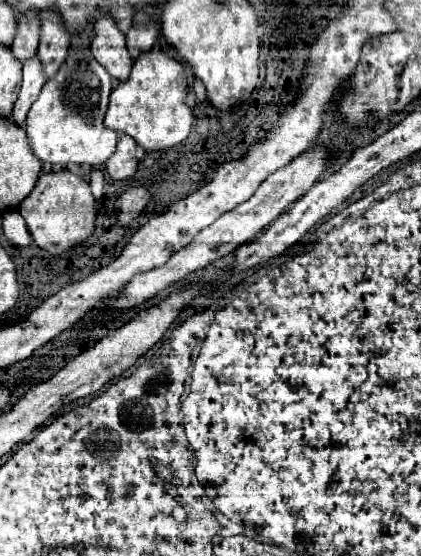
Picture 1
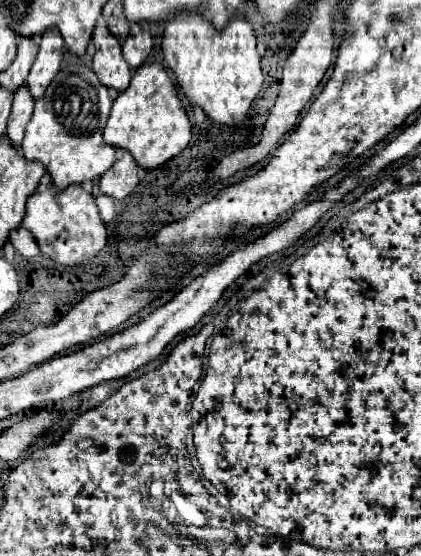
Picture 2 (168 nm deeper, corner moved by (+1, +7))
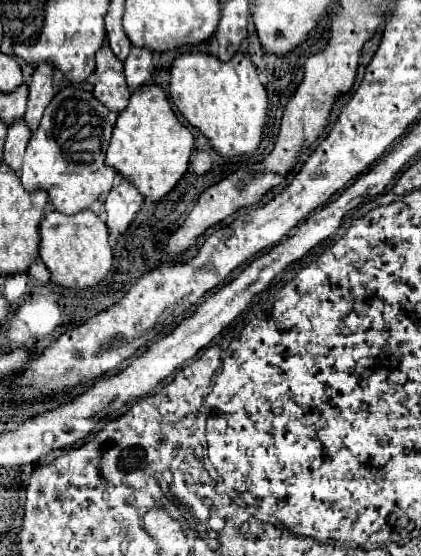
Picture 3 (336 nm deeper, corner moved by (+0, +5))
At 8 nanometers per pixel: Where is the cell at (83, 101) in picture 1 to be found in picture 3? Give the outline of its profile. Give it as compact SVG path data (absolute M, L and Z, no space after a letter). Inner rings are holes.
M68 83L56 93L26 147L24 165L20 169L22 185L28 191L38 187L46 189L56 211L66 215L88 209L94 197L108 193L116 175L114 169L104 163L104 151L112 133L108 113L110 111L94 97L94 93L86 91L82 85Z

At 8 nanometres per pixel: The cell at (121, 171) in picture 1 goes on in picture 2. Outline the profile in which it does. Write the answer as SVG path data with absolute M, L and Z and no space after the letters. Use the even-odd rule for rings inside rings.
M123 151L115 167L111 167L99 181L101 193L113 199L129 197L137 185L139 185L139 167L133 163L133 157L127 151Z

